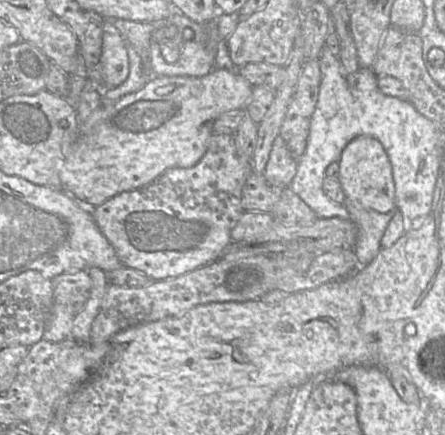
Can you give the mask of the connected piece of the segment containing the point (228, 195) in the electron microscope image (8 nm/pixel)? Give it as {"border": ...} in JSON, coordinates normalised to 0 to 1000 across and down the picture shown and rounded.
{"border":[[[481,308],[452,368],[427,386],[382,386],[333,425],[274,441],[211,478],[209,501],[254,566],[274,611],[312,621],[339,646],[402,637],[494,595],[521,559],[517,536],[548,487],[544,432],[564,375],[530,347],[526,313]]]}

